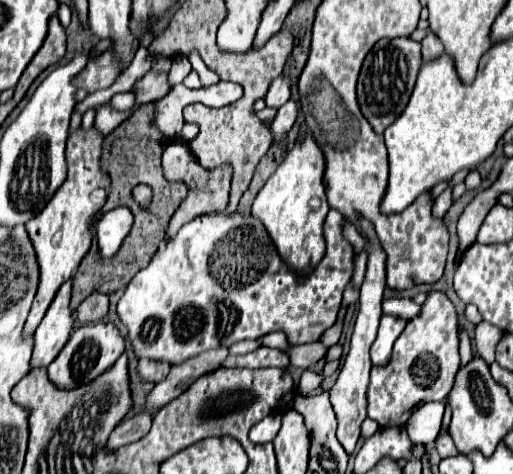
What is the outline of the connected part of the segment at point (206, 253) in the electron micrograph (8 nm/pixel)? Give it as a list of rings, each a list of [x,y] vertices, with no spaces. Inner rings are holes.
[[[330,209],[324,222],[326,252],[306,277],[280,261],[262,221],[252,215],[220,211],[200,215],[186,223],[172,239],[158,247],[148,267],[134,275],[118,301],[118,317],[128,327],[134,353],[174,365],[214,347],[230,347],[242,339],[260,339],[270,331],[284,331],[290,345],[320,341],[324,331],[334,325],[342,291],[354,273],[354,249],[342,235],[344,223],[344,217],[336,209]]]

